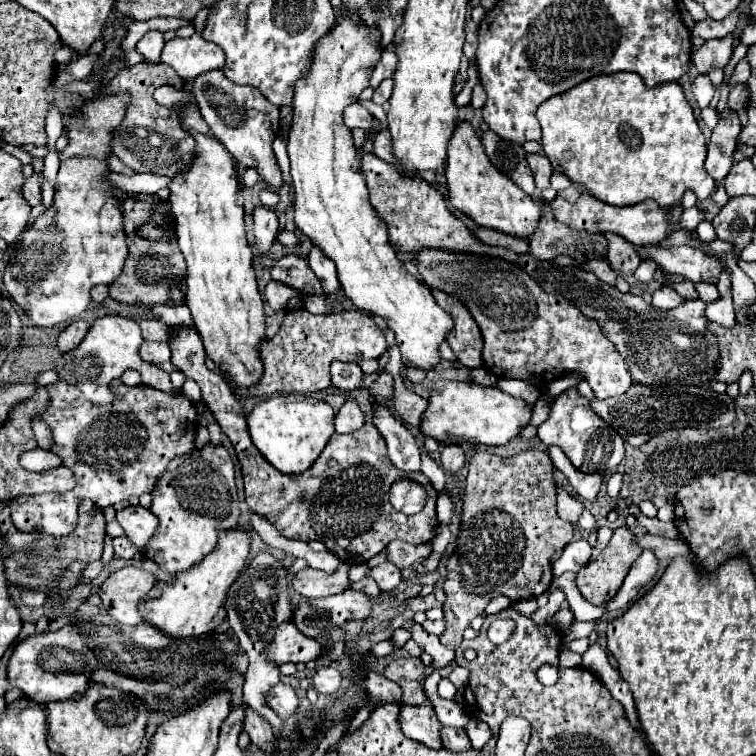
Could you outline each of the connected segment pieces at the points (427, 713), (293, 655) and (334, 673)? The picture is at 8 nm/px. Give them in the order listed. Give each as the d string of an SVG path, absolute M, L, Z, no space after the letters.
M429 703L423 705L401 705L399 711L399 725L401 731L415 741L421 741L427 747L443 747L441 739L439 739L439 719L435 717L433 707L429 707Z
M281 623L273 635L273 641L263 649L267 661L275 665L283 663L307 663L321 655L321 645L293 627L293 623Z
M319 667L313 675L313 687L319 691L319 693L325 693L325 695L331 695L339 689L341 685L341 675L337 669L333 667Z

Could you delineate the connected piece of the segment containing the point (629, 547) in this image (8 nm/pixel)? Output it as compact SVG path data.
M625 525L617 527L613 531L613 537L611 537L609 545L595 559L591 559L585 567L581 567L581 571L577 573L577 589L579 589L579 593L593 605L607 605L615 597L615 593L621 587L631 563L639 555L641 555L641 547L635 543L633 531L629 531Z

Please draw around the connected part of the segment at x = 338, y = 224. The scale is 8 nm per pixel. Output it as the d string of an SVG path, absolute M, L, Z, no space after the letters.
M357 13L341 17L327 35L323 35L315 43L315 51L311 57L309 71L295 81L295 109L293 109L293 125L289 135L287 153L291 159L291 179L293 179L293 219L295 227L317 245L325 257L331 259L337 269L338 279L346 296L357 305L361 313L379 315L387 321L387 327L397 335L397 343L401 349L403 363L417 369L433 369L439 361L439 345L445 341L445 335L453 329L453 319L447 311L443 311L429 287L419 283L405 265L399 261L395 249L389 243L389 231L383 219L379 219L377 211L369 203L367 185L361 175L359 153L353 145L351 131L343 123L343 109L359 99L359 93L369 87L369 75L373 67L379 63L383 53L381 33L375 27L369 27L359 21Z

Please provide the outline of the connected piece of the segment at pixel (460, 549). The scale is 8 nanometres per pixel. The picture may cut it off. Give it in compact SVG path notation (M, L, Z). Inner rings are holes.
M525 449L513 457L499 457L499 455L493 455L493 453L475 453L471 463L469 463L469 475L467 475L467 485L465 485L465 493L463 493L463 513L461 513L461 525L459 525L459 533L457 533L457 545L453 549L453 553L449 555L447 559L447 577L445 577L445 593L447 593L447 601L443 605L443 611L445 611L445 617L447 617L447 629L445 633L441 635L441 644L445 647L451 647L459 645L461 639L463 639L463 631L469 627L469 621L465 617L477 617L477 615L483 615L487 603L497 597L497 595L505 595L509 597L511 601L523 601L523 599L531 599L531 597L539 597L541 593L545 593L553 581L553 571L551 571L551 555L559 549L563 549L567 543L571 543L573 539L573 525L563 521L559 515L557 515L557 491L555 491L555 483L553 483L553 461L549 457L549 453L545 451L537 451L537 449Z

